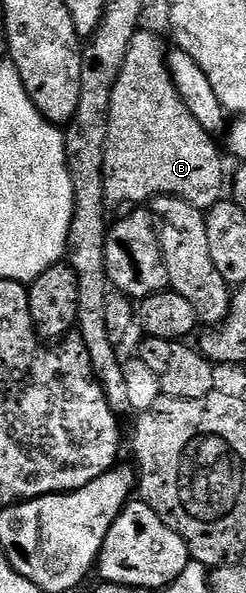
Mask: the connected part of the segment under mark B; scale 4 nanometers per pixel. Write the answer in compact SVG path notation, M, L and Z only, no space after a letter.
M146 28L139 29L137 34L132 36L132 44L128 48L128 56L124 60L124 68L120 72L120 76L114 85L112 92L112 100L110 101L110 119L108 120L108 136L106 137L106 151L104 152L104 192L106 193L107 203L118 206L129 207L131 204L146 204L155 198L163 196L173 196L175 198L183 198L186 202L191 202L193 206L205 212L216 203L223 201L222 194L222 158L218 155L218 146L215 139L208 132L204 132L204 128L200 128L200 124L196 124L196 120L192 116L192 112L188 112L188 108L184 108L184 100L180 100L180 96L176 92L176 88L172 82L170 69L166 66L167 47L162 47L162 42L154 34L149 34Z

